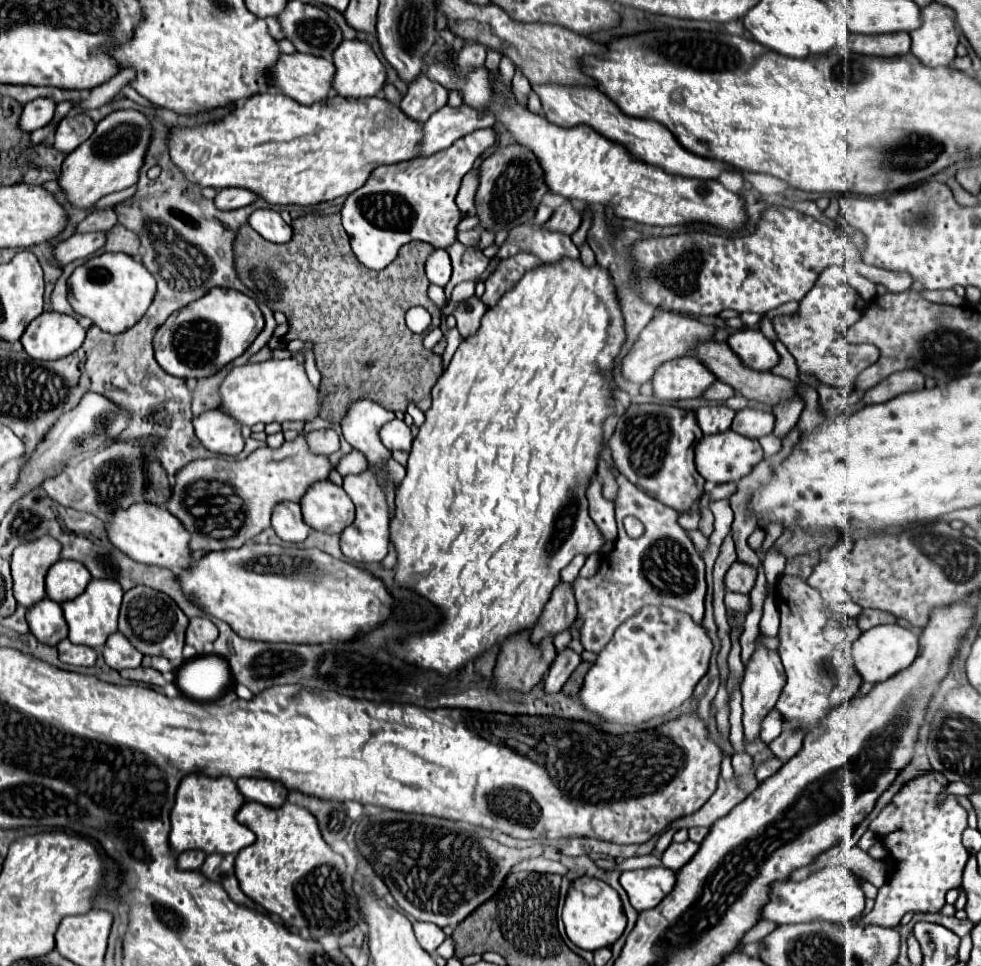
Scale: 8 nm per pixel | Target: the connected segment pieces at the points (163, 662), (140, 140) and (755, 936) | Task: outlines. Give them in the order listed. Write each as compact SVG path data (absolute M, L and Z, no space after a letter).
M143 657L143 665L145 665L145 667L153 667L153 669L157 669L157 671L161 671L161 673L173 671L171 661L165 659L165 657Z
M119 109L107 115L97 123L97 131L81 143L75 151L65 157L59 185L65 191L67 199L73 201L81 209L93 207L101 197L121 191L137 183L139 169L143 167L145 151L149 147L151 123L145 113L135 109Z
M761 919L761 923L757 923L751 931L747 931L747 933L745 933L743 943L761 941L761 939L765 939L773 929L775 929L775 923L773 923L773 921L763 921L763 919Z

